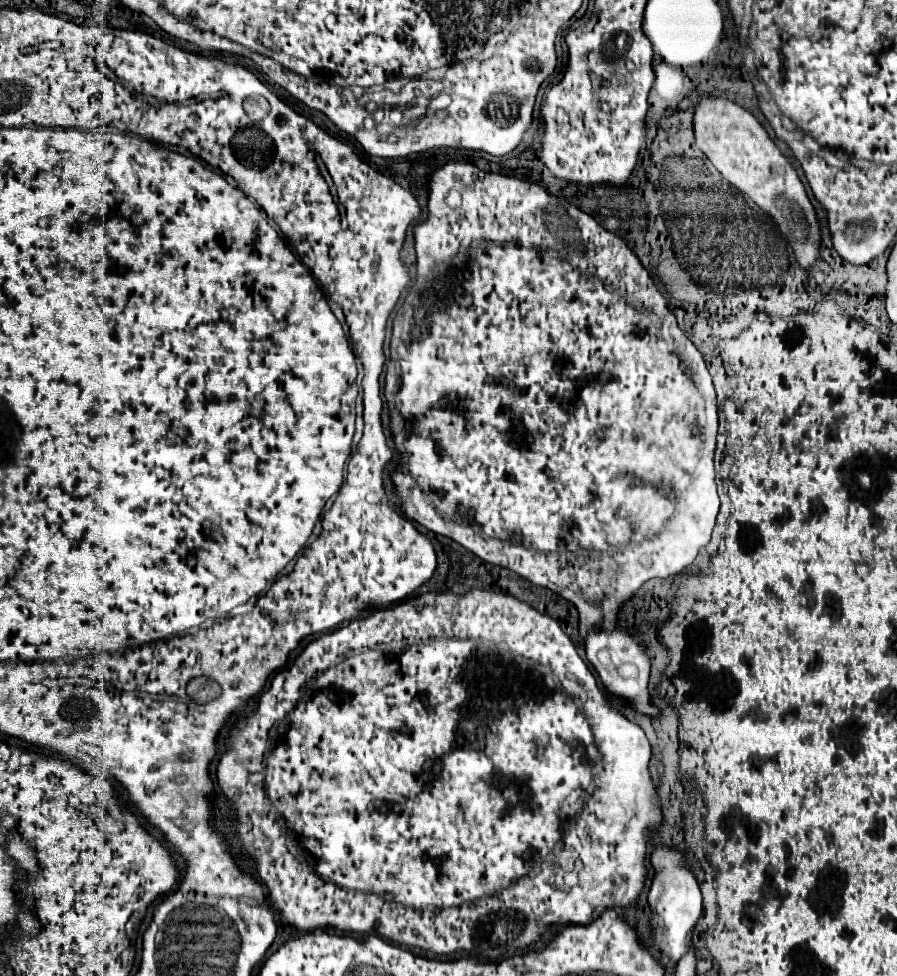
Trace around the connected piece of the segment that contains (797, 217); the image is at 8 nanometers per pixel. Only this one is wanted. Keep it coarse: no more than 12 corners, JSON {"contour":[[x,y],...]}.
{"contour":[[705,94],[697,148],[767,212],[801,268],[819,218],[793,166],[737,102]]}

